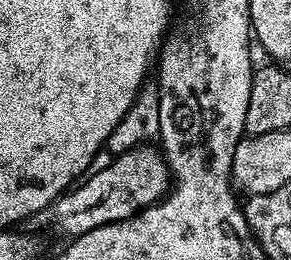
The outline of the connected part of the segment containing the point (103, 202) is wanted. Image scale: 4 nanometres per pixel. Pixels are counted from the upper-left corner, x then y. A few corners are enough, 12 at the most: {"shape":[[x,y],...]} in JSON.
{"shape":[[147,144],[95,169],[36,222],[67,239],[162,201],[172,179]]}

